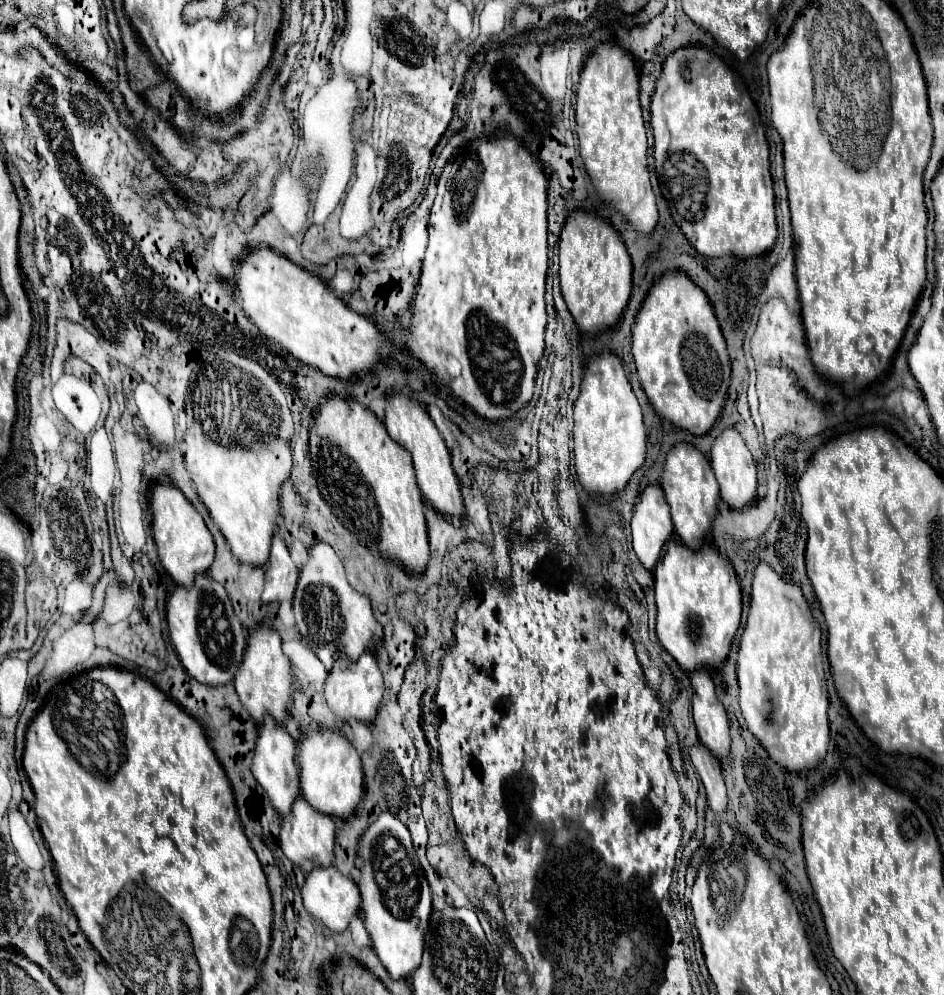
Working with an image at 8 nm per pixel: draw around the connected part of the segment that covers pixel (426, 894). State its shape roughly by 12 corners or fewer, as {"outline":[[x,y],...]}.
{"outline":[[410,830],[358,840],[360,910],[392,978],[422,962],[432,890]]}

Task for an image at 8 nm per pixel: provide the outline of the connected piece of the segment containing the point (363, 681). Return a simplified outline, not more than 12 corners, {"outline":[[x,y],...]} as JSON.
{"outline":[[376,656],[338,658],[326,700],[342,720],[372,722],[384,694]]}

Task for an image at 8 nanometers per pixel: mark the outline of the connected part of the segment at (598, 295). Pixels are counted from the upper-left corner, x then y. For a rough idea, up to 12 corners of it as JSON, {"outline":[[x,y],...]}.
{"outline":[[596,210],[560,232],[560,288],[578,328],[616,324],[632,292],[622,234]]}

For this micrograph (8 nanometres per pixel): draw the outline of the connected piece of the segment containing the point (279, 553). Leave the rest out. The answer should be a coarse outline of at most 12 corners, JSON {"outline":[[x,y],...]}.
{"outline":[[282,536],[264,566],[264,602],[292,600],[298,568]]}

